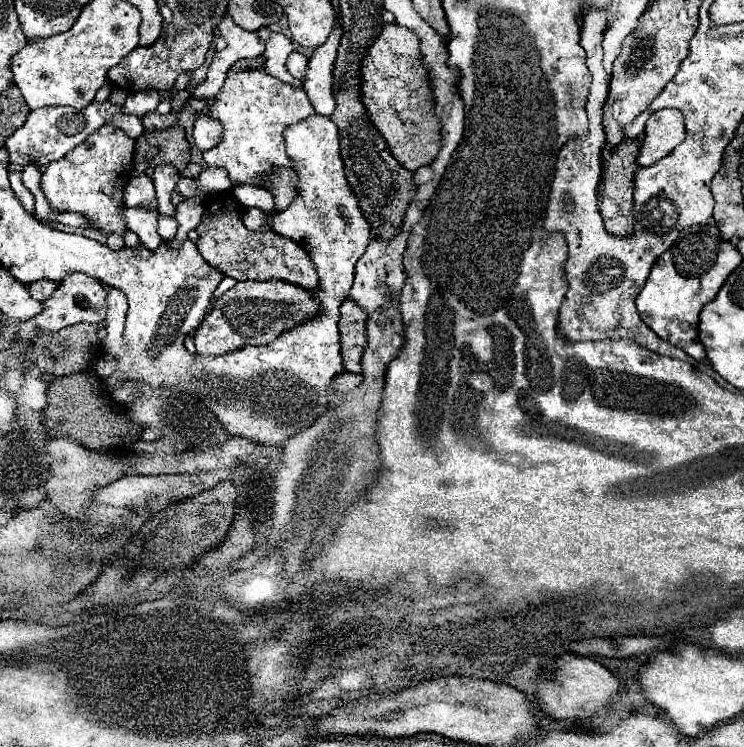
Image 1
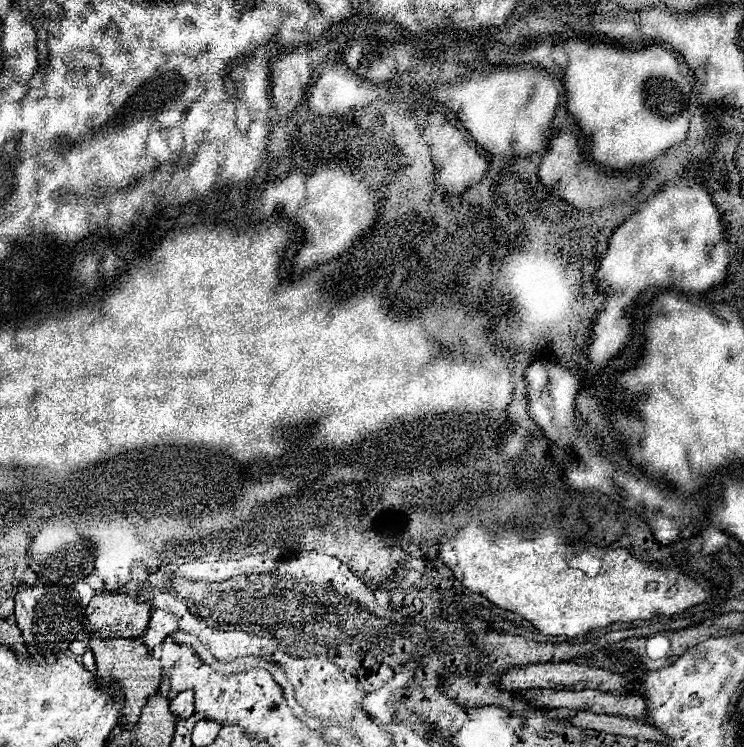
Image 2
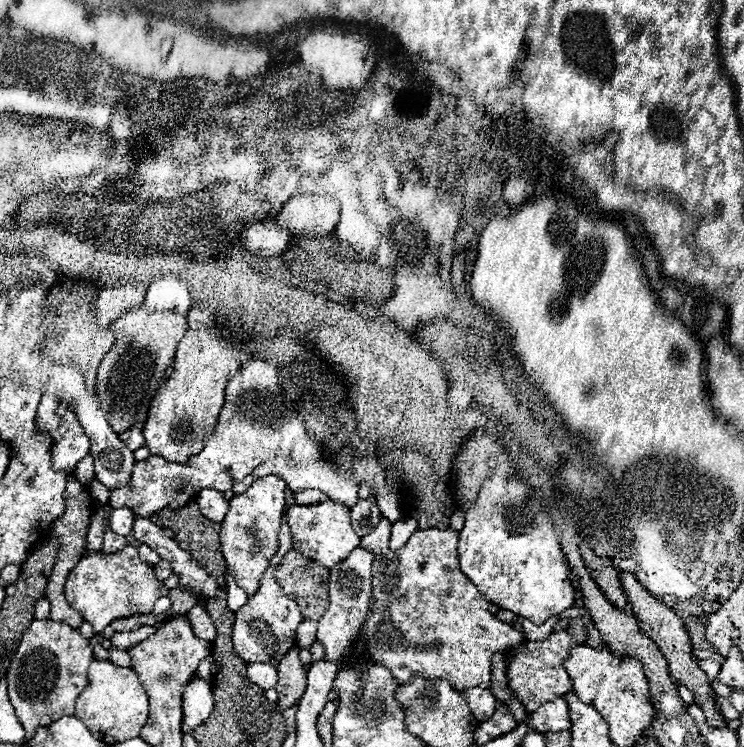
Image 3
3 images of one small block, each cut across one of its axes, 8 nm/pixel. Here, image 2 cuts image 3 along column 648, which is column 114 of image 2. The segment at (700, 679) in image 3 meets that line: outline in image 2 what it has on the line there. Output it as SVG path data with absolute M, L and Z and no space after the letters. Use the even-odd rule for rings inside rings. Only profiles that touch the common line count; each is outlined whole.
M100 592L86 608L86 626L84 634L98 632L98 636L134 636L140 638L150 620L150 604L142 604L140 600L120 594L120 592Z

